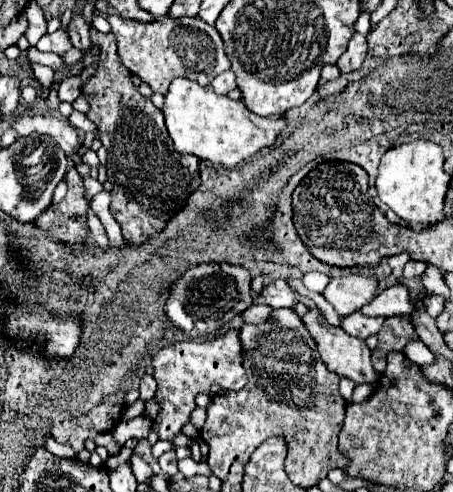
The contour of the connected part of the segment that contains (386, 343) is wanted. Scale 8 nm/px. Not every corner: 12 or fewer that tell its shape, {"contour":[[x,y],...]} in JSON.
{"contour":[[386,318],[372,350],[378,376],[386,370],[386,356],[402,352],[418,340],[410,320]]}

